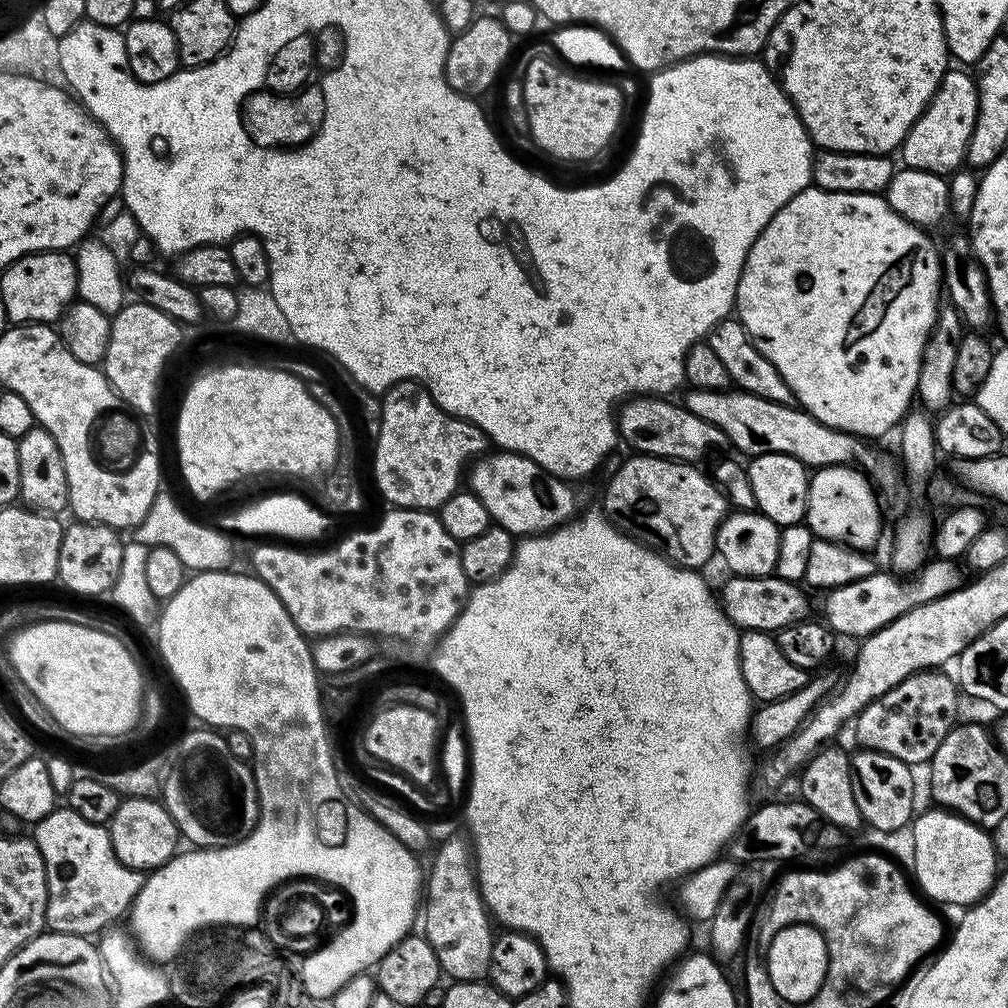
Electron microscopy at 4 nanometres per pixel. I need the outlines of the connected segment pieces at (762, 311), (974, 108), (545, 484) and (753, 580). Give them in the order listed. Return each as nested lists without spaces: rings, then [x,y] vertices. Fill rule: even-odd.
[[[809,186],[803,192],[799,192],[794,198],[790,198],[790,202],[786,202],[786,206],[782,206],[782,210],[778,210],[778,214],[774,214],[774,218],[770,218],[770,222],[762,230],[762,234],[758,234],[758,238],[754,242],[754,246],[750,246],[748,257],[744,263],[744,269],[740,275],[738,282],[738,290],[736,291],[735,315],[738,317],[740,325],[748,331],[748,337],[752,339],[756,349],[764,355],[768,361],[776,367],[778,374],[782,374],[782,378],[786,382],[786,386],[792,388],[792,392],[796,396],[796,404],[808,412],[818,422],[822,422],[828,428],[837,428],[839,432],[851,432],[853,436],[861,438],[872,438],[868,436],[884,436],[888,431],[895,429],[902,417],[907,414],[909,408],[913,407],[914,401],[917,399],[916,387],[918,386],[918,374],[922,366],[922,358],[926,350],[926,342],[928,336],[932,333],[932,327],[936,324],[937,315],[942,307],[940,301],[940,290],[942,294],[942,252],[936,244],[931,240],[929,233],[921,228],[919,224],[911,224],[906,218],[902,218],[892,207],[889,206],[887,199],[883,195],[875,192],[827,192],[815,186]]]
[[[948,70],[933,95],[928,107],[912,123],[904,143],[898,149],[903,167],[952,174],[965,163],[968,143],[979,114],[979,92],[975,79],[964,72]],[[960,164],[960,165],[959,165]]]
[[[492,450],[473,460],[466,472],[466,484],[486,506],[491,523],[500,524],[517,538],[550,532],[578,512],[575,487],[569,481],[543,471],[539,464],[517,452]]]
[[[776,574],[771,576],[733,575],[728,579],[730,580],[725,584],[723,590],[720,590],[721,607],[739,629],[745,631],[757,629],[759,632],[775,633],[788,625],[794,625],[798,621],[807,620],[811,615],[808,598],[798,588],[800,586],[795,581],[786,580]]]

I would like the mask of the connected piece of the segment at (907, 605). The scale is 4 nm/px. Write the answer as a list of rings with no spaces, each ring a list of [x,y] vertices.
[[[929,559],[915,578],[897,578],[891,571],[877,570],[870,578],[838,586],[827,593],[824,600],[823,623],[832,629],[837,637],[857,636],[863,638],[894,622],[910,609],[917,608],[931,600],[942,598],[965,583],[965,569],[954,560]]]

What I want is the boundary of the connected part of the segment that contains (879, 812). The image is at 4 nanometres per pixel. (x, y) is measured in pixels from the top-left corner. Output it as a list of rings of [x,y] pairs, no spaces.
[[[856,750],[850,756],[854,798],[858,802],[861,821],[880,832],[907,829],[913,819],[912,803],[916,800],[916,784],[912,781],[913,769],[888,753]]]

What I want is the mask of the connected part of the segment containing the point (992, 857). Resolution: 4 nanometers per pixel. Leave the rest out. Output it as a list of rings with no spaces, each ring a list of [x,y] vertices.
[[[933,809],[919,813],[910,826],[916,878],[932,899],[961,908],[971,907],[991,891],[998,878],[998,853],[993,837],[948,809]]]

